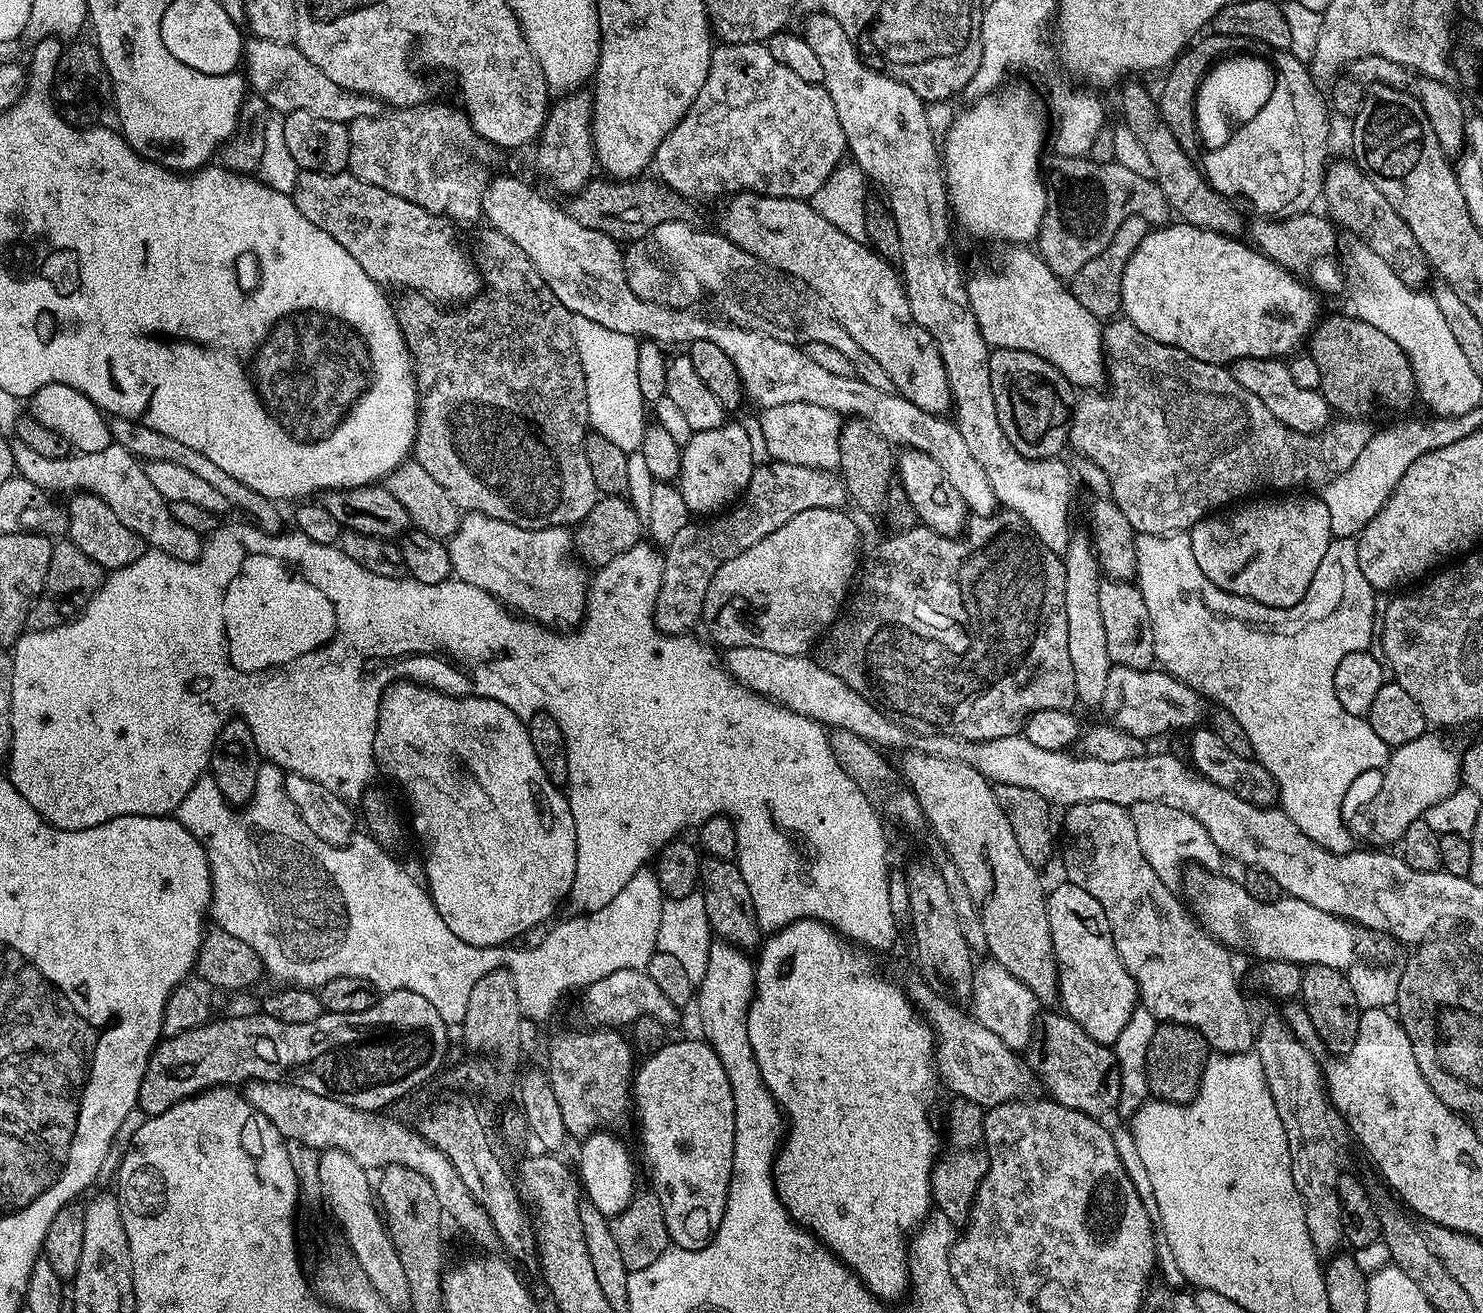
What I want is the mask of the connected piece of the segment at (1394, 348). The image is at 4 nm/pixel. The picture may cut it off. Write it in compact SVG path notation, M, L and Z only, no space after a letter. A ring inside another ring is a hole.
M1328 316L1310 333L1312 360L1320 371L1318 391L1333 413L1344 418L1364 418L1376 408L1404 408L1417 395L1410 362L1394 342L1370 322L1348 316ZM1349 316L1349 317L1348 317ZM1324 320L1324 321L1323 321Z

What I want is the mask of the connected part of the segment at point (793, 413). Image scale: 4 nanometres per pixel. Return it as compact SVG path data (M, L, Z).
M790 402L765 408L759 414L760 436L772 460L821 470L839 469L842 417L837 412L822 406L810 406L806 402Z

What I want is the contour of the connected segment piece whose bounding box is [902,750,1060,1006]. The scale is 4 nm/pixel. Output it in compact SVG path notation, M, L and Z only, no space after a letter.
M919 750L905 756L908 757L904 760L904 766L902 765L903 778L917 796L927 825L936 830L936 838L947 849L962 878L966 878L966 886L970 886L970 894L980 908L982 930L986 930L988 943L987 955L1006 966L1006 970L1010 970L1010 974L1014 974L1018 982L1022 982L1035 994L1041 1005L1055 1005L1060 994L1060 983L1050 938L1046 887L1040 881L1041 873L1030 862L1026 862L1022 850L1018 850L1014 830L1010 830L1010 822L1002 806L998 806L995 787L981 772L974 770L974 766L962 759Z

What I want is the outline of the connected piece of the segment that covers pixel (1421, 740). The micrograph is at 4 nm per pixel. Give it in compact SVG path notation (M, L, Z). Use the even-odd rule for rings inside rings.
M1425 734L1395 749L1384 765L1382 775L1376 793L1365 802L1364 809L1349 813L1346 818L1353 837L1366 840L1370 846L1395 845L1406 834L1410 822L1421 819L1434 802L1450 798L1462 784L1462 760L1438 737Z

